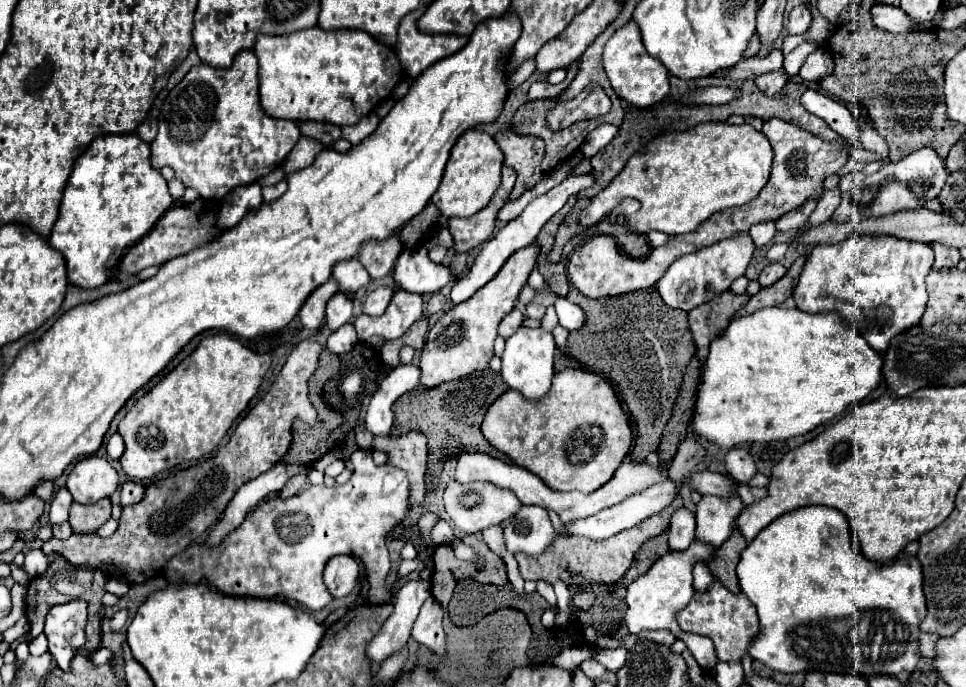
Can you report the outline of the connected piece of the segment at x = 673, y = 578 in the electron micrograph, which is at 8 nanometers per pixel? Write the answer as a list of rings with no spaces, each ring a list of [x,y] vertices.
[[[692,543],[682,553],[666,553],[634,583],[626,589],[626,605],[628,611],[624,615],[624,625],[630,633],[638,635],[642,631],[658,631],[658,629],[670,629],[672,633],[680,633],[676,625],[676,611],[684,609],[684,605],[692,599],[692,565],[696,561],[710,561],[712,559],[712,547],[704,543]]]

